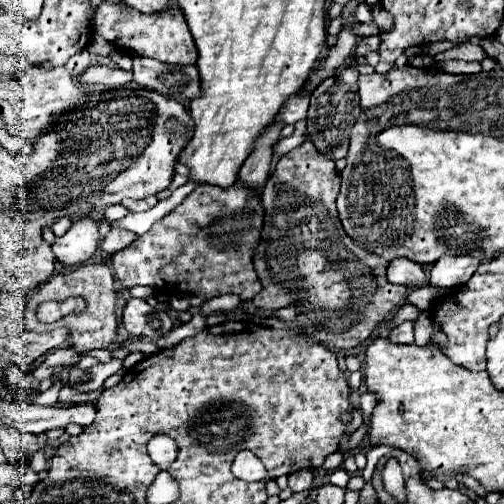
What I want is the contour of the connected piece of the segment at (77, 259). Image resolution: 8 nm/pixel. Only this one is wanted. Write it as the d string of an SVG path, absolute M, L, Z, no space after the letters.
M83 217L75 221L71 229L65 235L57 237L57 241L53 243L55 259L63 265L81 265L89 261L101 241L99 225L101 221L93 217Z

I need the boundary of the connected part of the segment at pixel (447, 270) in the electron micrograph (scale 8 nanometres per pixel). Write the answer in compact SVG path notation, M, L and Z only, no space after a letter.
M445 255L437 263L433 263L429 283L435 287L461 287L475 273L479 263L481 263L479 257Z

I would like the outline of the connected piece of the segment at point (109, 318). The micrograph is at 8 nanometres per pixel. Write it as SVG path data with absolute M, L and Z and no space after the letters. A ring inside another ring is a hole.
M87 263L81 265L73 271L67 273L55 273L47 283L43 283L41 287L37 287L29 299L27 299L27 311L25 311L25 327L29 331L35 333L43 333L43 331L53 331L53 329L67 329L69 337L67 337L67 345L71 349L75 349L79 355L85 355L91 349L103 349L109 347L111 343L115 343L117 339L117 317L115 317L115 285L113 285L113 273L107 265L101 263ZM69 297L83 297L87 303L85 313L81 315L69 315L63 317L61 321L53 323L53 325L43 325L37 321L35 311L37 305L43 301L61 301L61 299L69 299Z

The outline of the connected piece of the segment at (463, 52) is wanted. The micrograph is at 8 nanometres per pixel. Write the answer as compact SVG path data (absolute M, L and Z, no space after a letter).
M461 43L451 51L445 53L437 53L433 59L435 61L447 61L447 59L461 59L461 61L483 61L487 57L487 53L483 51L481 45L473 45L473 43Z

